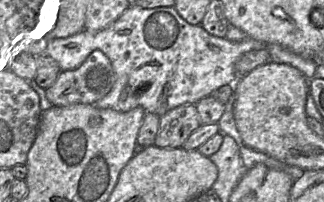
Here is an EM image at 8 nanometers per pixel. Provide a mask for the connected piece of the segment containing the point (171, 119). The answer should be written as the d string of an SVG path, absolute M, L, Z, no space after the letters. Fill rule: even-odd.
M183 104L159 117L154 145L161 148L182 147L188 136L201 126L195 104Z

